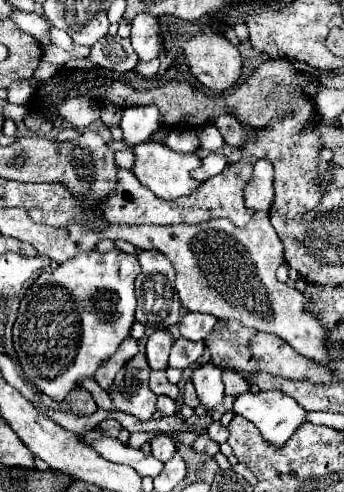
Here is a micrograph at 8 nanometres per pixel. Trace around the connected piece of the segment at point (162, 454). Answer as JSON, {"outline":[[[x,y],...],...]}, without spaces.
{"outline":[[[157,435],[153,441],[151,441],[151,449],[153,449],[153,455],[159,459],[159,461],[169,461],[175,453],[177,453],[177,443],[169,437],[169,435]]]}

